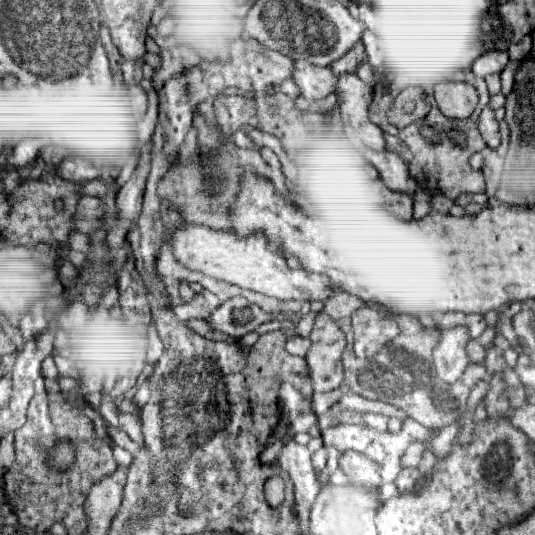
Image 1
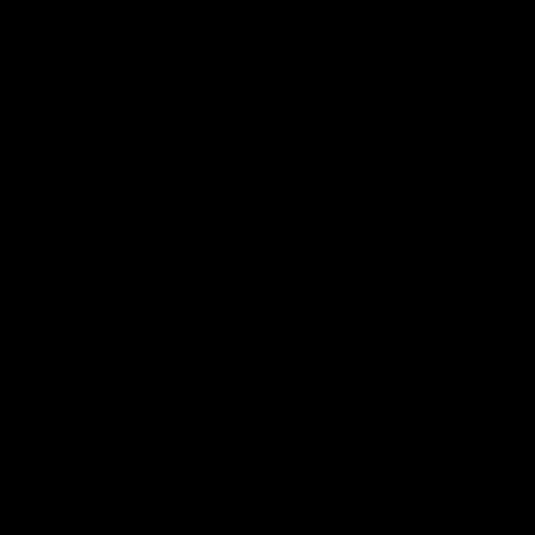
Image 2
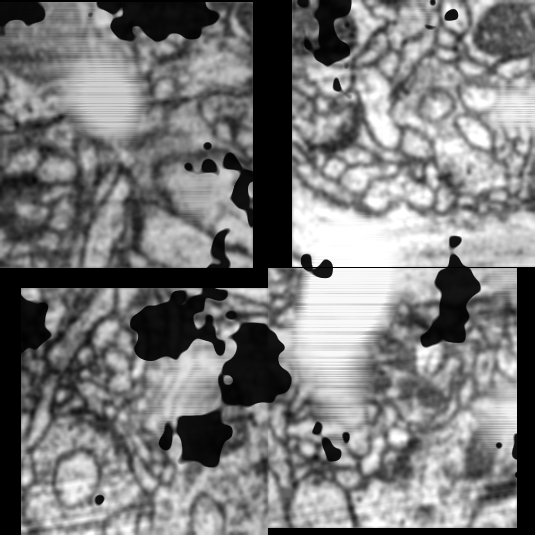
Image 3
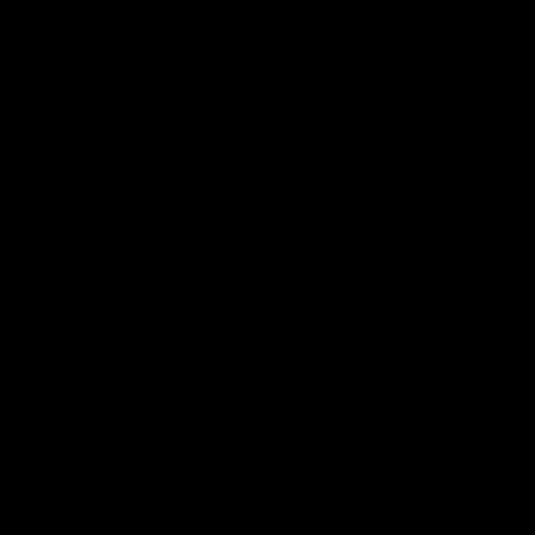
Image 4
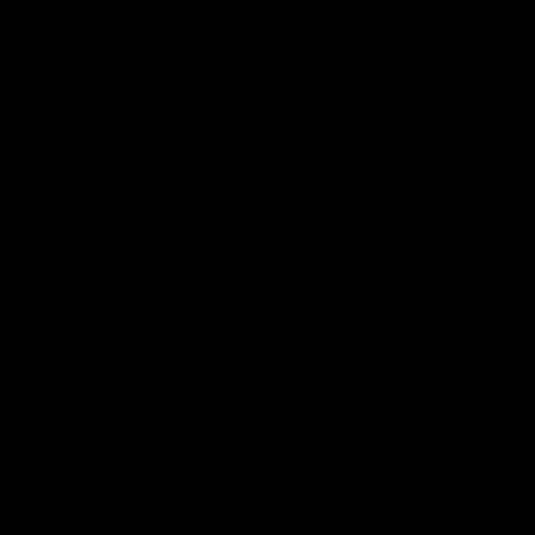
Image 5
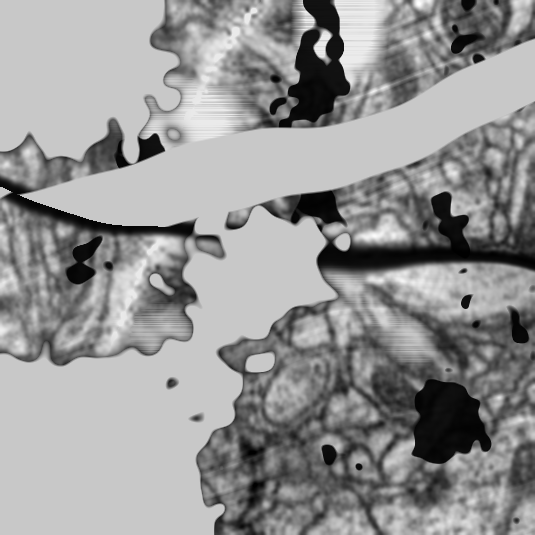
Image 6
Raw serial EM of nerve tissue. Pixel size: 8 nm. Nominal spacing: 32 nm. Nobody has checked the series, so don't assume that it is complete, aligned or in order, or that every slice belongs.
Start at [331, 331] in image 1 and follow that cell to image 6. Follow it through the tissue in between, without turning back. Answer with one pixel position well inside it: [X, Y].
[345, 323]

